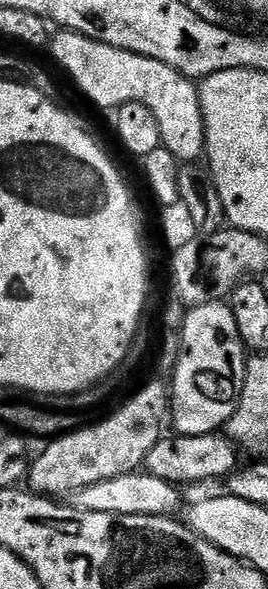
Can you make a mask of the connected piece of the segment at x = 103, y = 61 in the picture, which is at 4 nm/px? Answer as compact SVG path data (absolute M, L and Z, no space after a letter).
M57 32L52 35L53 58L73 77L73 82L97 106L109 112L128 102L151 108L155 124L159 124L161 145L177 157L178 163L193 164L205 152L205 125L201 92L194 79L183 76L151 56L139 56L123 48L111 48L82 34Z

